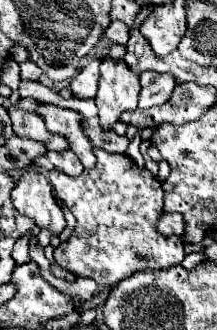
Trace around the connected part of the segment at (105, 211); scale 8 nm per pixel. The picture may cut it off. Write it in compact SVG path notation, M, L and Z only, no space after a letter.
M94 149L97 162L93 169L84 170L80 176L71 177L57 169L48 172L55 198L76 216L76 230L72 238L54 248L56 264L76 272L78 276L86 276L96 280L102 286L118 284L120 280L132 276L138 270L146 268L170 268L184 260L182 238L158 234L158 218L162 216L162 186L152 178L148 170L140 170L126 154L109 153L102 149Z

